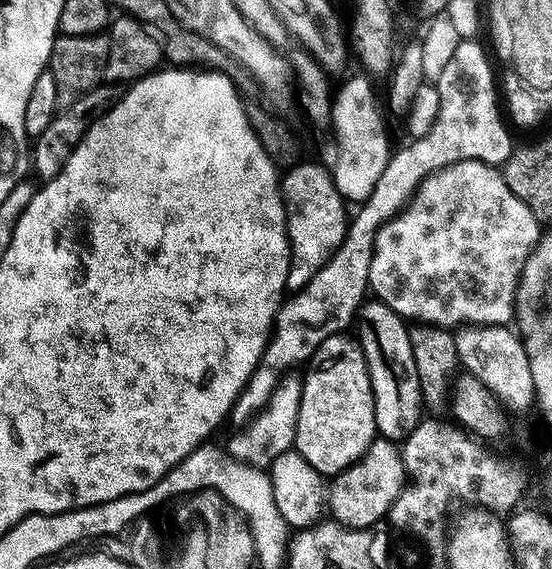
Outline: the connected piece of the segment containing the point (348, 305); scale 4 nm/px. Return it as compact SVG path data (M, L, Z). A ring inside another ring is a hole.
M469 37L462 38L461 43L455 49L455 54L451 57L451 61L447 61L447 66L444 67L443 73L439 73L439 77L437 80L435 80L437 88L439 89L439 117L435 117L435 125L431 125L431 133L427 133L418 139L409 139L407 147L401 147L398 149L398 151L396 148L396 150L390 154L389 160L387 161L387 169L383 169L383 174L379 177L378 184L375 185L375 189L371 189L371 197L356 208L357 216L355 216L354 219L352 216L352 218L348 220L347 226L345 228L345 236L339 245L339 249L333 254L333 256L329 258L327 262L323 264L321 268L319 268L312 275L312 277L310 277L310 279L305 280L304 287L300 288L300 290L298 290L296 293L290 294L288 298L282 302L280 309L277 310L275 326L270 334L269 342L265 345L265 352L261 354L259 365L254 369L252 377L249 378L249 382L245 384L245 390L242 391L241 396L238 397L238 399L233 403L233 410L231 412L232 422L237 422L237 425L244 425L248 423L249 420L252 419L262 407L264 407L265 402L269 400L271 393L275 389L275 385L278 383L278 381L280 381L281 378L283 378L286 372L288 372L290 369L296 368L293 366L295 366L296 363L303 362L304 359L306 359L306 361L312 360L314 353L316 353L316 351L319 349L319 345L323 345L323 341L327 341L327 337L342 334L342 332L348 328L345 326L347 326L348 323L352 324L354 320L356 320L357 312L360 311L362 303L366 302L367 292L369 291L369 270L371 269L371 257L373 256L373 246L375 245L377 230L379 230L379 228L381 228L387 220L393 219L394 216L401 212L401 208L413 198L413 194L416 193L417 187L423 182L423 180L426 179L428 175L435 173L439 169L446 167L451 163L458 163L459 161L465 161L467 159L474 159L475 161L483 161L484 163L492 163L494 165L504 165L504 163L508 161L509 154L513 152L515 140L509 136L509 131L507 128L505 128L505 125L507 126L507 119L503 114L502 104L499 102L498 84L493 84L493 67L491 64L489 64L489 57L491 59L490 52L485 52L475 40L469 39Z

